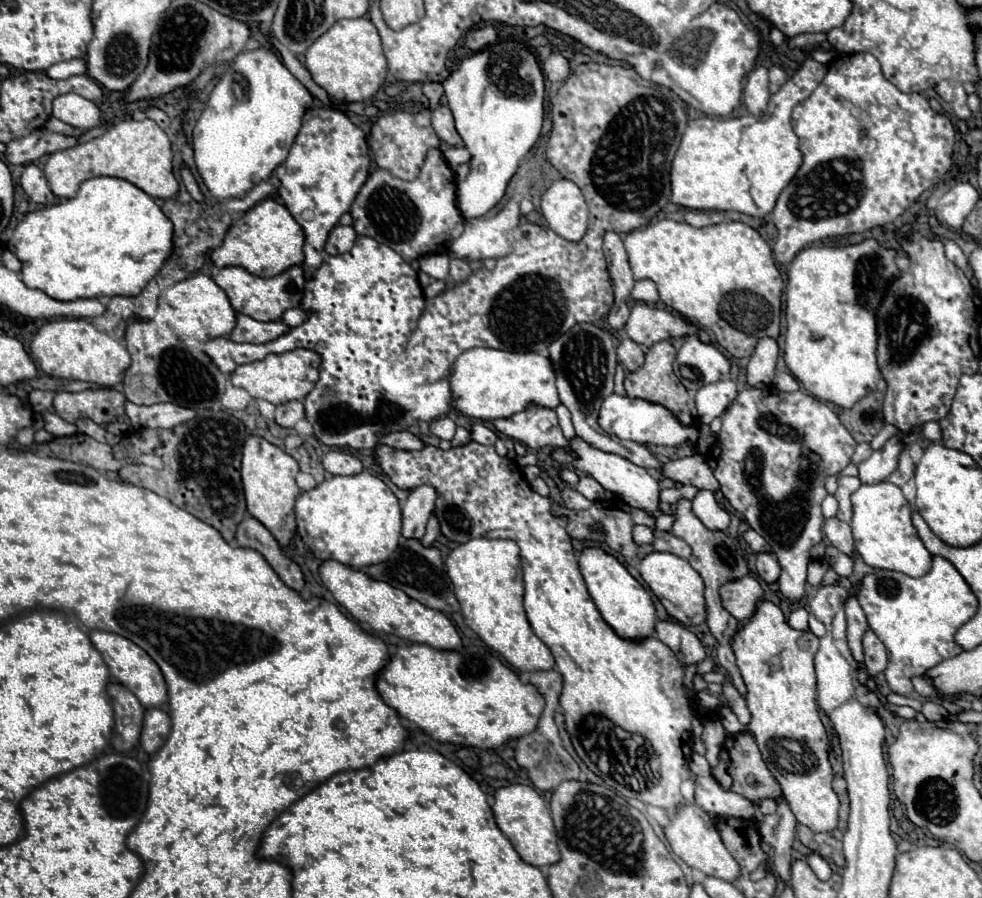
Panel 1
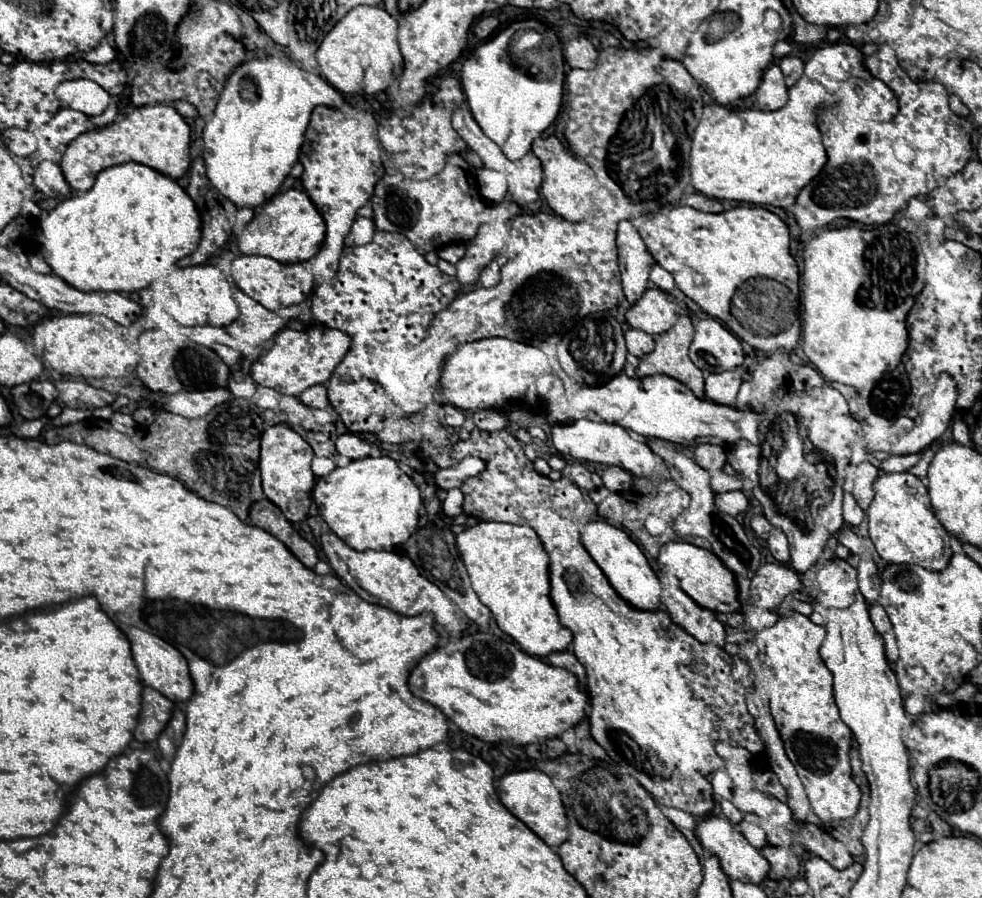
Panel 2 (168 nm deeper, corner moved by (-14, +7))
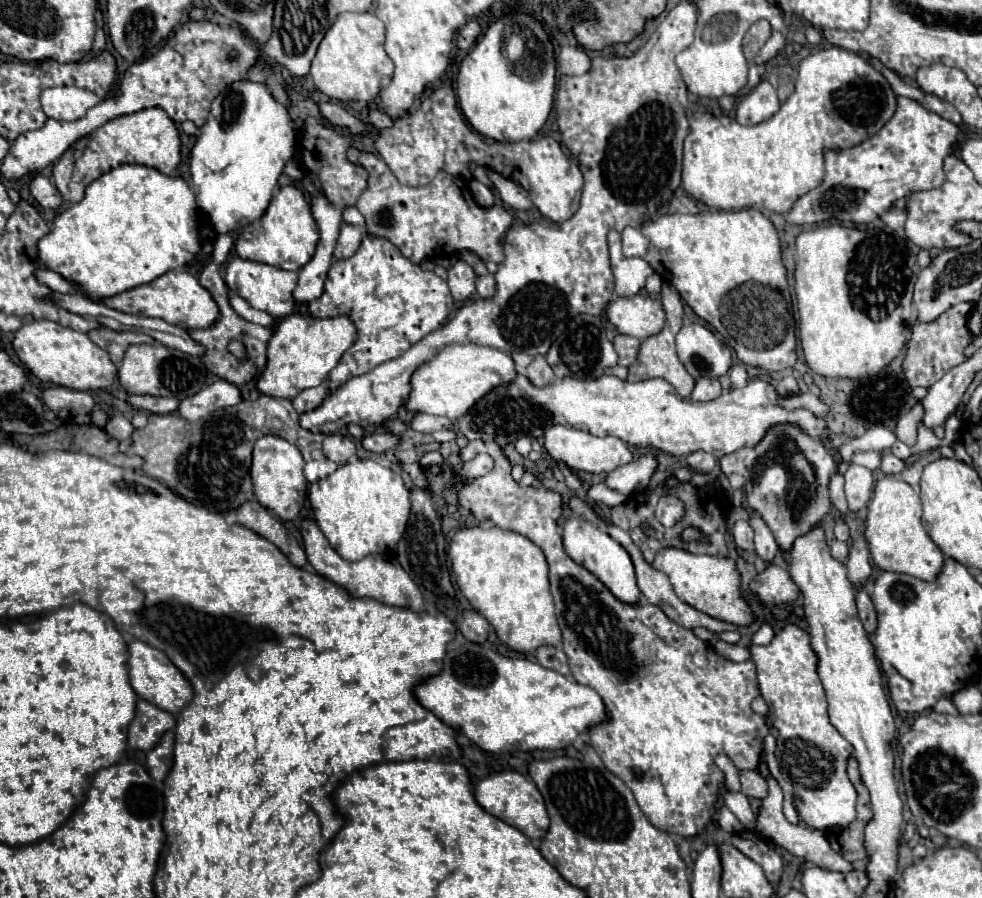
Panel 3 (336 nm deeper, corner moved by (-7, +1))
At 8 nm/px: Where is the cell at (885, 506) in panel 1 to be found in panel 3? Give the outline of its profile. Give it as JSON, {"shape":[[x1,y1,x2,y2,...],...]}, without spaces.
{"shape":[[883,476,877,480,865,518,865,538,879,570,901,572,919,580,935,580,941,572,945,556,937,544,929,538,921,522,921,500,919,494,903,480,895,476]]}

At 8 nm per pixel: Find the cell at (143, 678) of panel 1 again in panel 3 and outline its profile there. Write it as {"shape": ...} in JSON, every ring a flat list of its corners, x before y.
{"shape":[[131,642,129,644,129,678,133,690,147,702,155,704,157,708,163,708,165,712,179,714,193,698,191,682,183,676,183,672,157,648,145,644,145,642]]}

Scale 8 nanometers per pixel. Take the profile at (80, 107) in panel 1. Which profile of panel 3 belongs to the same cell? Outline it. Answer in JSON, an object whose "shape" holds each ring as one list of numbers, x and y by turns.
{"shape":[[71,86,47,88,41,94,43,112,53,120,79,120,97,102,99,98,93,92,87,92,83,88,71,88]]}

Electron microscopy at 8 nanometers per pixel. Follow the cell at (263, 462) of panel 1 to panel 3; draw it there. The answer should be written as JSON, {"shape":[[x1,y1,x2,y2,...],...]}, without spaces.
{"shape":[[263,436,255,442,251,466,251,482,255,488,255,496,279,520,295,520,307,498,307,480,303,476,303,466,305,460,301,452,287,440,277,436]]}

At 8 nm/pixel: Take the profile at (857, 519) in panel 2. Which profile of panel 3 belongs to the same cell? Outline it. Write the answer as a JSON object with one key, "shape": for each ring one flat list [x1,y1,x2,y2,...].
{"shape":[[839,474,831,476,831,480,829,480,829,496,831,496,833,506,841,512,841,516,845,516,845,512,849,508,847,508,847,500,845,500,845,494,843,494,843,476,839,476]]}

